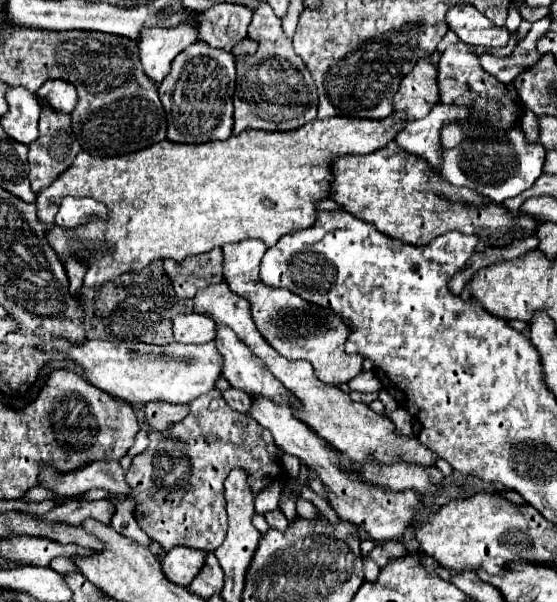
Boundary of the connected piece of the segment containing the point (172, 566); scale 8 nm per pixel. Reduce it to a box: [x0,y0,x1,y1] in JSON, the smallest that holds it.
[161,548,205,586]

